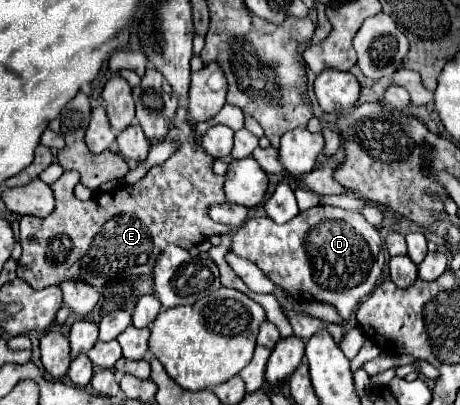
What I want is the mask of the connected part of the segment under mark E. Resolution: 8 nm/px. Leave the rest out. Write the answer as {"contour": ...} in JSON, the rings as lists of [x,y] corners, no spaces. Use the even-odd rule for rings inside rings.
{"contour":[[[179,103],[175,115],[175,127],[169,129],[165,141],[181,141],[181,147],[157,167],[151,167],[147,175],[135,185],[121,185],[113,191],[105,191],[99,197],[89,201],[79,201],[73,195],[73,187],[79,183],[77,171],[65,171],[53,185],[55,193],[55,209],[47,217],[21,217],[21,247],[23,255],[17,265],[17,277],[25,279],[33,289],[43,289],[49,285],[59,285],[63,279],[79,279],[87,281],[93,287],[101,287],[113,275],[151,275],[155,267],[155,259],[167,245],[179,245],[191,249],[191,245],[199,245],[213,235],[229,233],[227,225],[215,223],[207,215],[207,207],[211,203],[227,201],[223,191],[223,177],[211,171],[213,157],[203,151],[201,145],[195,143],[193,127],[187,121],[187,103]]]}

